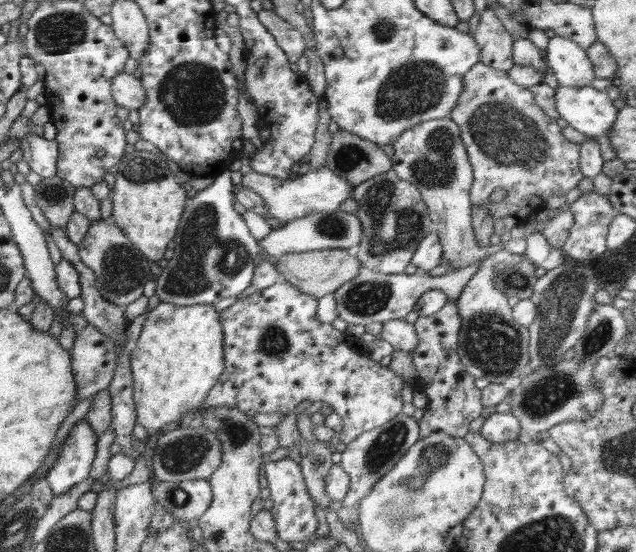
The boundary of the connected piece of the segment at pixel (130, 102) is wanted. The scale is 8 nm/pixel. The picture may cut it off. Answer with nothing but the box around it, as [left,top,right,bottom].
[111,70,146,110]

